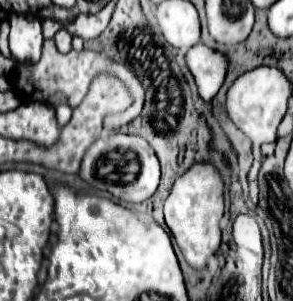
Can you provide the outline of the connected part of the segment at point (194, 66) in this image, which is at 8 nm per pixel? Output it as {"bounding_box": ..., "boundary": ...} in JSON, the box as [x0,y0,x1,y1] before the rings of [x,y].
{"bounding_box":[186,43,228,103],"boundary":[[[198,43],[186,53],[186,67],[196,81],[200,99],[208,103],[224,83],[228,67],[224,55],[208,49],[204,43]]]}

